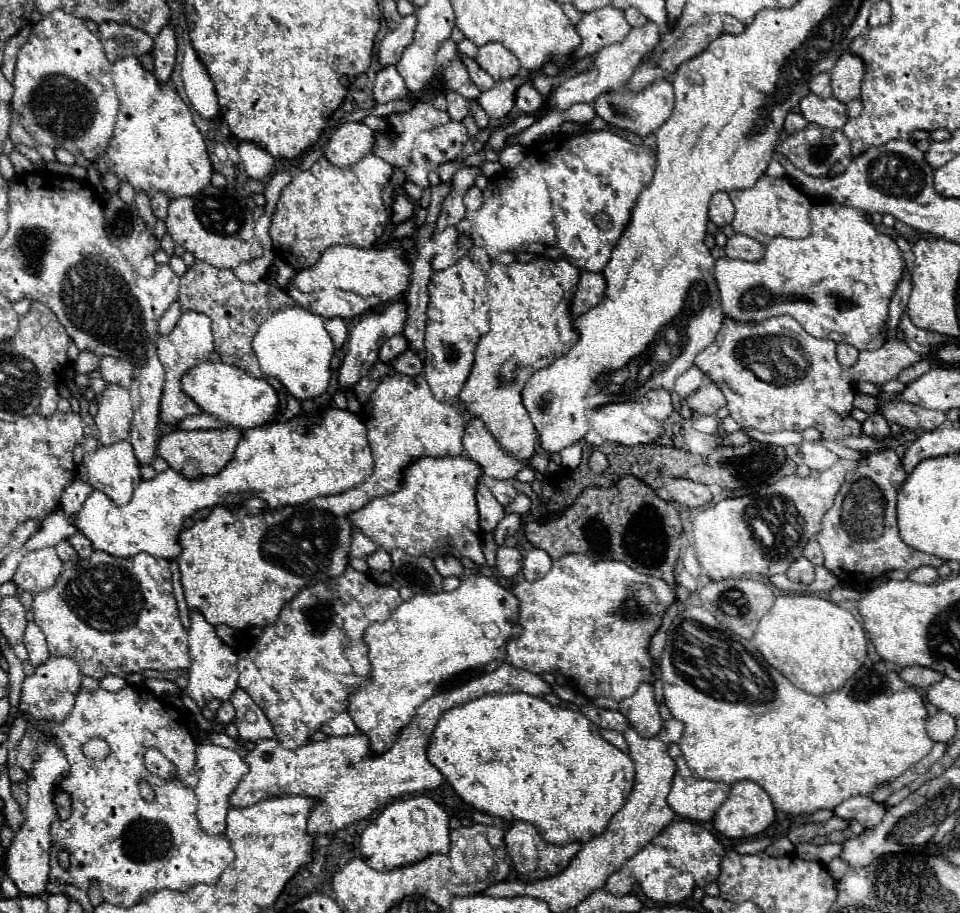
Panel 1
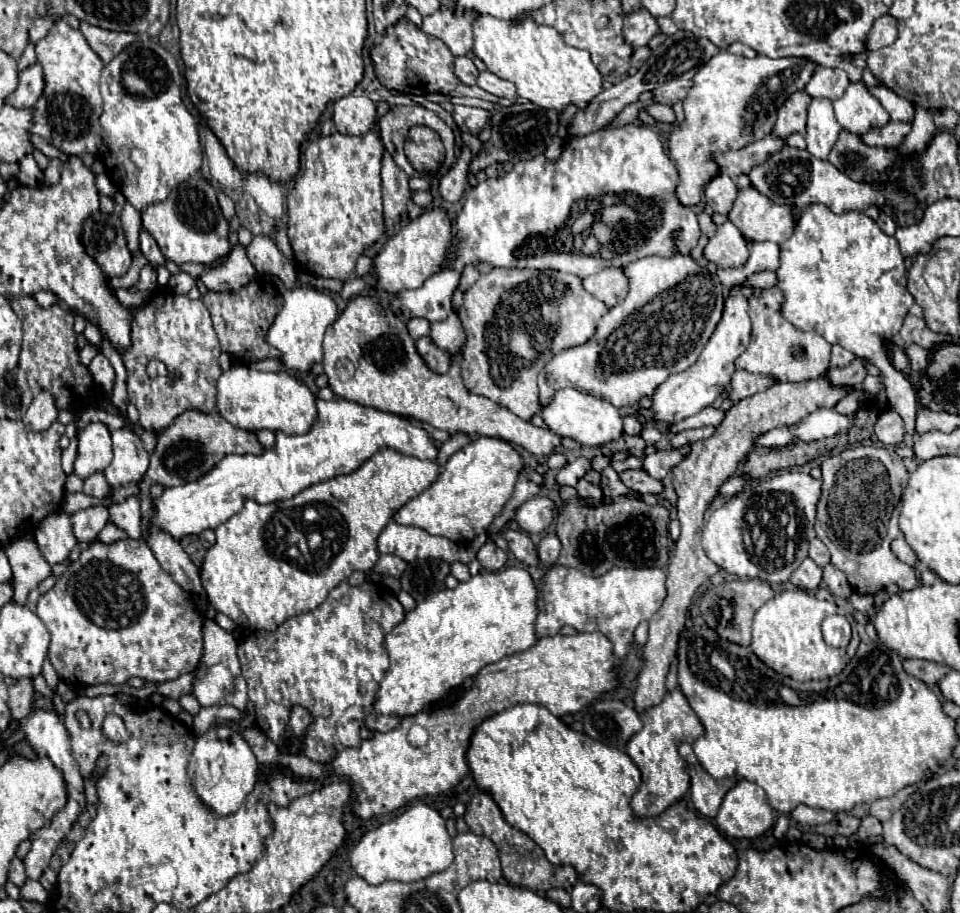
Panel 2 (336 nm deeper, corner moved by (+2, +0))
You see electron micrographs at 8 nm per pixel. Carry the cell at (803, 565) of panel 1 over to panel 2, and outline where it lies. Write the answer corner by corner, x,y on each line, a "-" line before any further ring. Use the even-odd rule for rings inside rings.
806,558
790,576
790,582
804,590
816,590
822,582
822,568
814,564
814,560

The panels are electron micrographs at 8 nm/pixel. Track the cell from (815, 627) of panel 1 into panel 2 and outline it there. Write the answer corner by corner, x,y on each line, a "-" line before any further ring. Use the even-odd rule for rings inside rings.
786,590
768,600
754,616
752,624
752,650
754,654
772,670
792,680
828,680
842,672
852,660
854,646
850,656
846,648
832,648
822,640
820,624
826,614
836,614
838,606
828,600
818,600
806,590

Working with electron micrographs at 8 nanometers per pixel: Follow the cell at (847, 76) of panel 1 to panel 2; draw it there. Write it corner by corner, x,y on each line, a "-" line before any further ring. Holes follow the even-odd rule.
890,14
880,16
880,18
874,22
874,26
872,26
870,34
868,34
866,50
868,50
868,52
874,52
874,50
878,50
878,48
890,46
890,44
896,40
896,36
898,36
896,24
898,24
898,20
894,20

